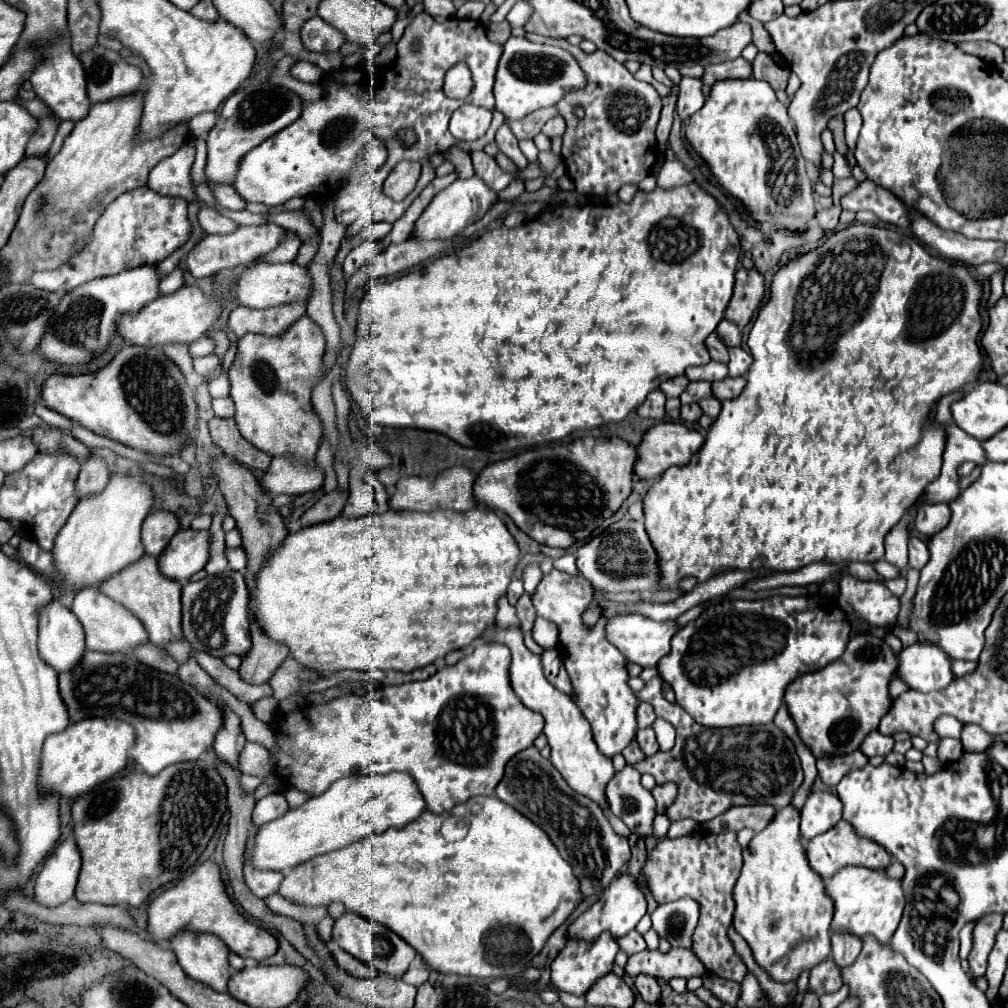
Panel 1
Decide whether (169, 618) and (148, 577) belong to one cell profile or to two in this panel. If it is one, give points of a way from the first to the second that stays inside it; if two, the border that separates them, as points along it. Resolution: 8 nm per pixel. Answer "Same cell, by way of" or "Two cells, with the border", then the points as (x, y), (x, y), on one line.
Same cell, by way of (157, 599)

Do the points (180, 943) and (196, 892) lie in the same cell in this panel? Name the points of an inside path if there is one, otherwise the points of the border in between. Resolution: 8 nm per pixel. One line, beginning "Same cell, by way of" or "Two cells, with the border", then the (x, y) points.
Two cells, with the border (166, 943), (177, 932), (194, 931), (218, 936), (225, 942), (230, 951)

